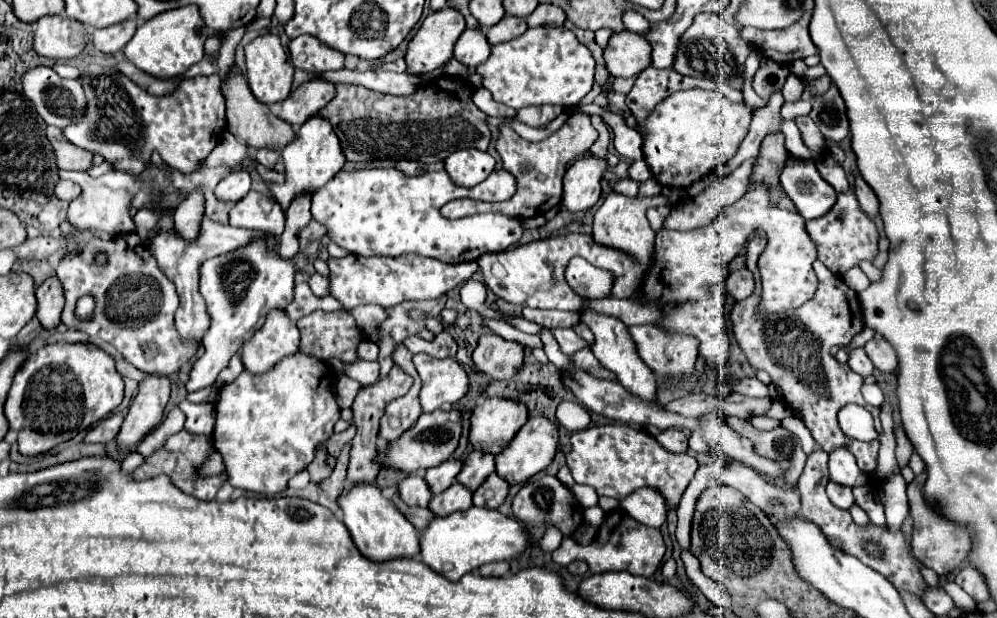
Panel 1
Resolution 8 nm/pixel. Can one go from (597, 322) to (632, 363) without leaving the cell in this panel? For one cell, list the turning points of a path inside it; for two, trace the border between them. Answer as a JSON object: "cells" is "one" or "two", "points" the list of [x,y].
{"cells":"one","points":[[621,360]]}

